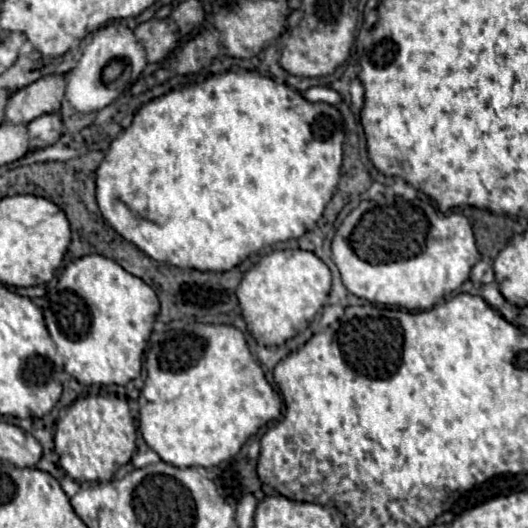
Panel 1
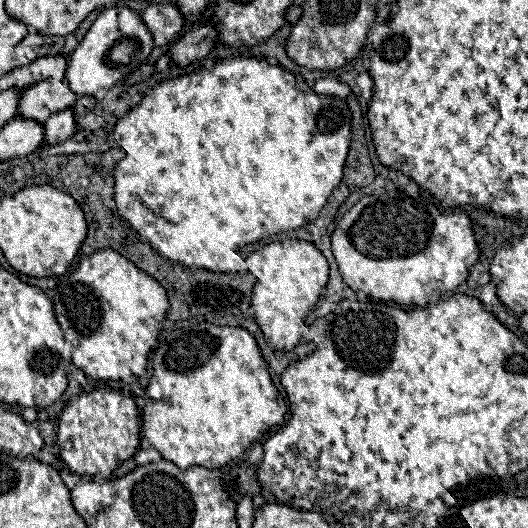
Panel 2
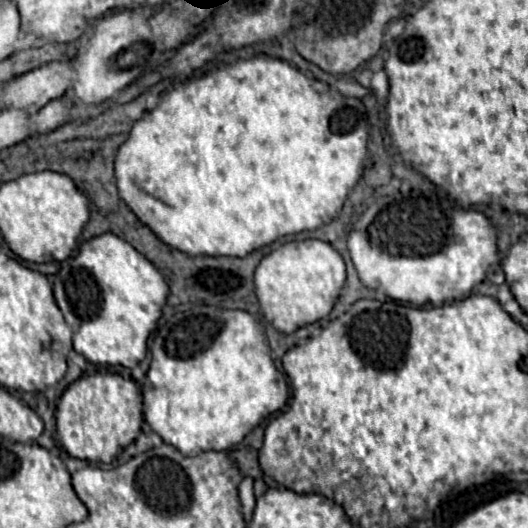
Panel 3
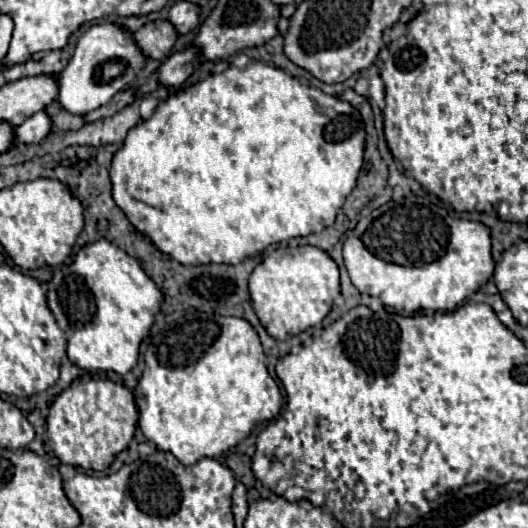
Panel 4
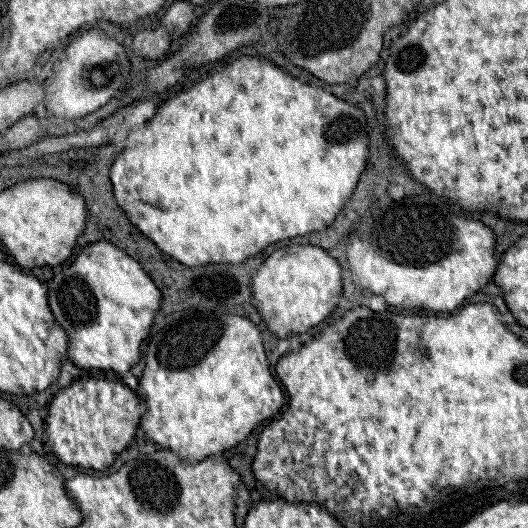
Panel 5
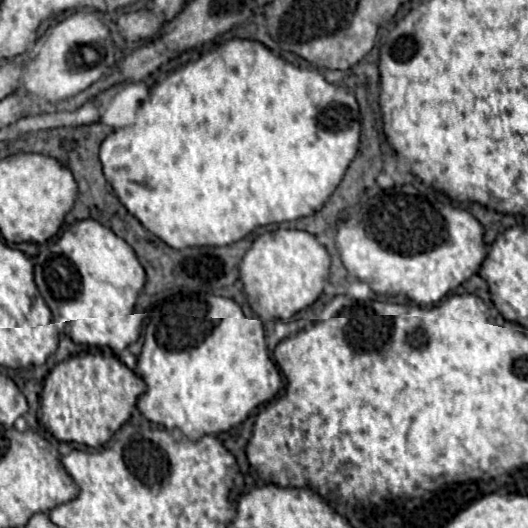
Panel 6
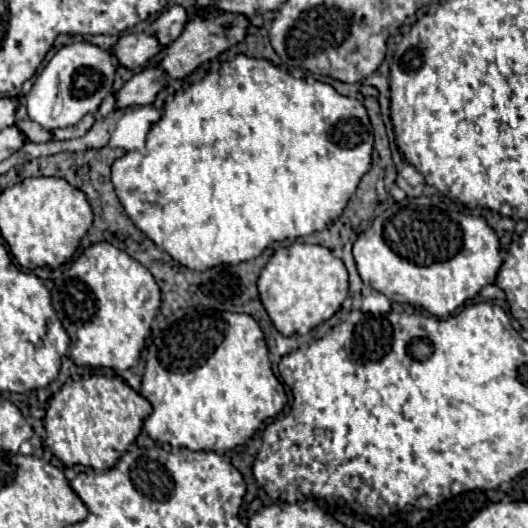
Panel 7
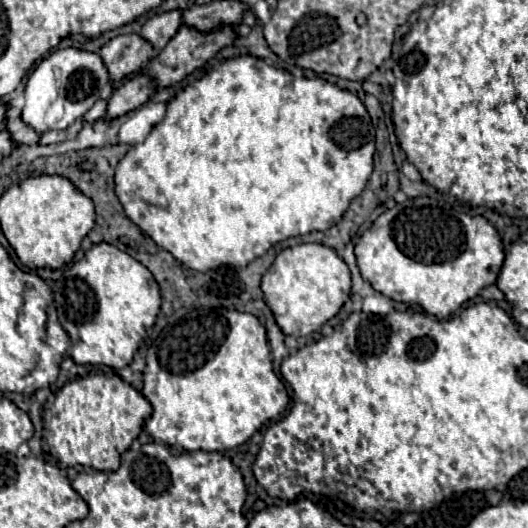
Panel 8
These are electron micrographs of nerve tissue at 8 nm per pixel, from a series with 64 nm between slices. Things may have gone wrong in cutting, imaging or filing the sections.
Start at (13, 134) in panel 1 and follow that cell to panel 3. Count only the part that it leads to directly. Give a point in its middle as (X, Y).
(7, 129)

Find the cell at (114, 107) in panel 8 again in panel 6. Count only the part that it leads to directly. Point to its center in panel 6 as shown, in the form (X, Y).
(147, 59)

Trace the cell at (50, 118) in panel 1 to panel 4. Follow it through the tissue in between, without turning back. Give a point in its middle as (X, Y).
(33, 130)

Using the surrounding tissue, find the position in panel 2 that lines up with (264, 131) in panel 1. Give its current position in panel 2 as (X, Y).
(269, 120)

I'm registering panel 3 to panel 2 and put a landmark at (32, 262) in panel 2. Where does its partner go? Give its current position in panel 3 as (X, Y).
(31, 248)

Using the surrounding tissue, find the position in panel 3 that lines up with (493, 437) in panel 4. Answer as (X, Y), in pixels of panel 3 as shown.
(501, 428)

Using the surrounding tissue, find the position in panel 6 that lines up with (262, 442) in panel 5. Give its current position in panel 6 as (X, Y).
(257, 425)

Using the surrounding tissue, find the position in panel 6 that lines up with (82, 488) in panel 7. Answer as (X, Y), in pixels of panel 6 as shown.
(75, 465)

